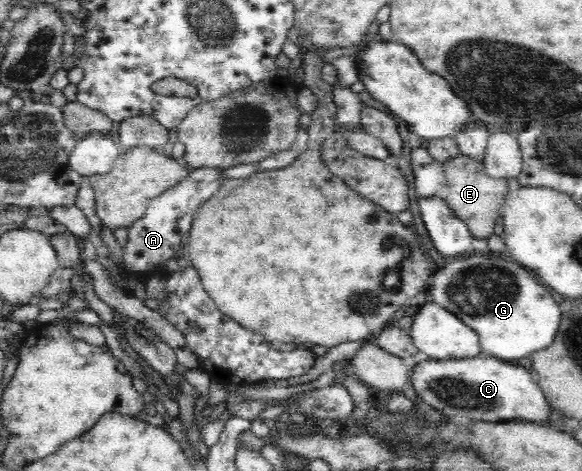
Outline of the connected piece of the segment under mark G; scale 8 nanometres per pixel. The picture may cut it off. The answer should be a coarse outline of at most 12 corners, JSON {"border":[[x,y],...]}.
{"border":[[498,255],[446,264],[432,301],[481,349],[520,359],[550,345],[558,301]]}

